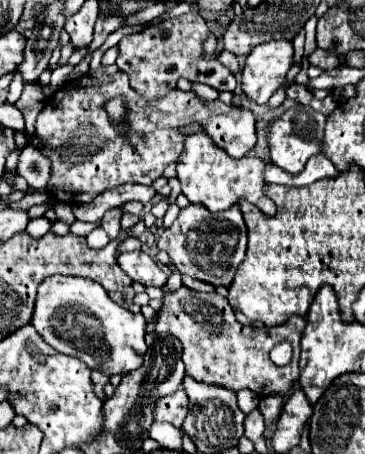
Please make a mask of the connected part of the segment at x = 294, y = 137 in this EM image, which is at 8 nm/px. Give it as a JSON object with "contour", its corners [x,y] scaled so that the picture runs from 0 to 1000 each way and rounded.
{"contour":[[[797,236],[781,244],[770,262],[742,275],[737,289],[737,324],[742,324],[742,355],[770,368],[775,377],[814,385],[836,372],[847,346],[879,337],[879,302],[890,289],[890,253],[847,240],[847,236]]]}

